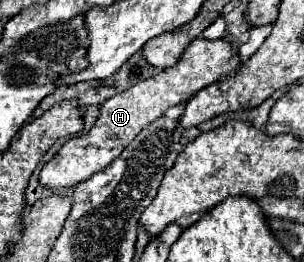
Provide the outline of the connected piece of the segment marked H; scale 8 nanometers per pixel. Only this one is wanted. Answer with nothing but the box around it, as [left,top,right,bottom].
[39,37,239,189]

